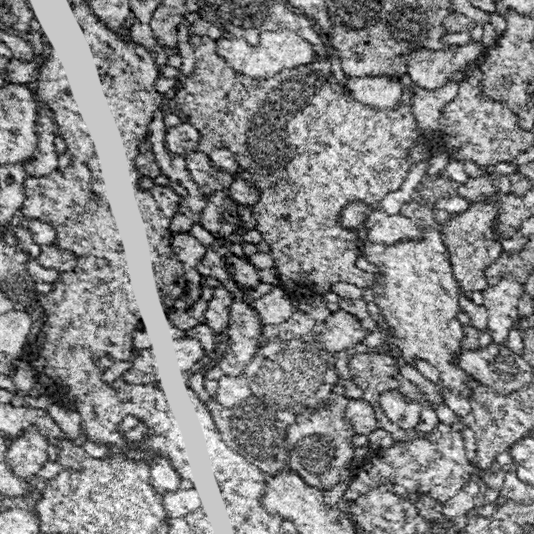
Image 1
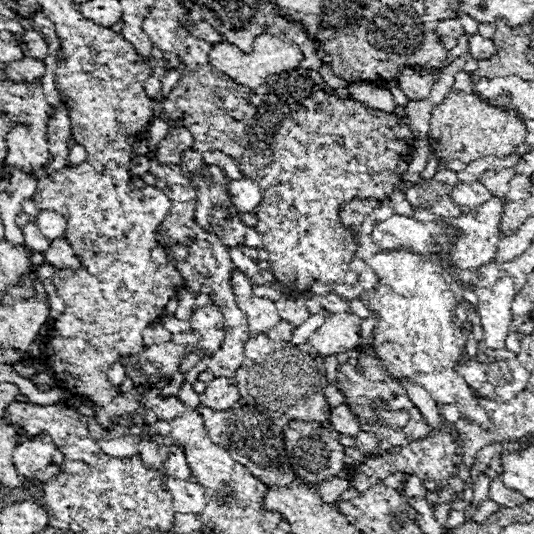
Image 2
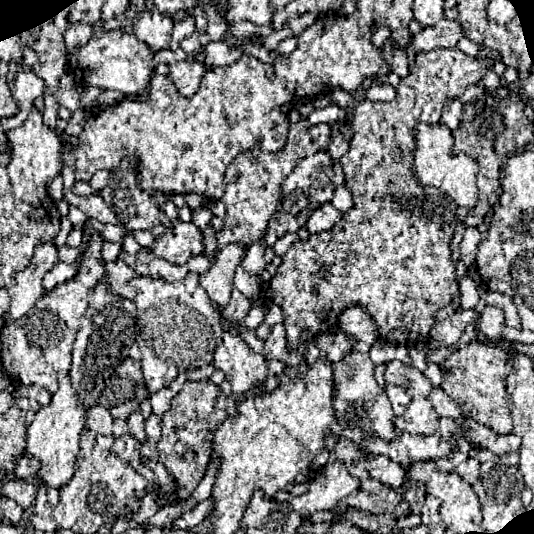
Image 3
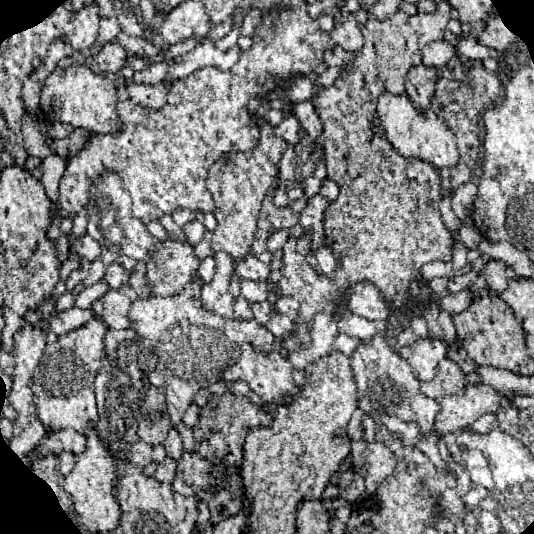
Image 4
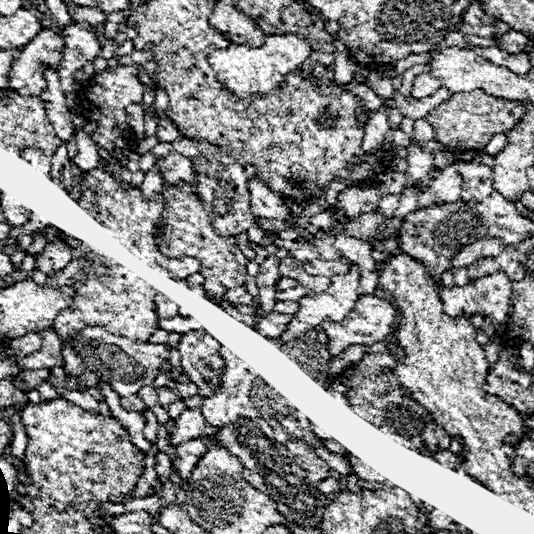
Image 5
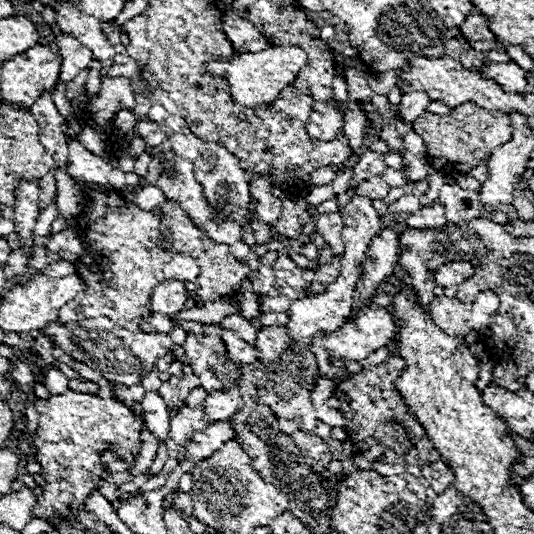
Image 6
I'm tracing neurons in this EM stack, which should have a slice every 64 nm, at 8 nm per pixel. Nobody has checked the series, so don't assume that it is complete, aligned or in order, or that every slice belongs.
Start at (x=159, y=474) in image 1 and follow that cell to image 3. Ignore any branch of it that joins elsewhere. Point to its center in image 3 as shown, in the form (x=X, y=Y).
(x=59, y=274)

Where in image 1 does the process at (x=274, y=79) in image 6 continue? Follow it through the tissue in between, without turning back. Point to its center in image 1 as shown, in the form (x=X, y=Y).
(x=278, y=50)

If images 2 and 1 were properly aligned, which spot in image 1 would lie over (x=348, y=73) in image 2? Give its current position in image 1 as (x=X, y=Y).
(x=361, y=68)

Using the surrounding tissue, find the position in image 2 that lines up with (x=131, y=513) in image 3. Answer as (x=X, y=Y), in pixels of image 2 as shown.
(x=427, y=498)

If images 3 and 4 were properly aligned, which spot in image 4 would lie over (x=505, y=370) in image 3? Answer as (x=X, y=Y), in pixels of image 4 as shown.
(x=521, y=318)

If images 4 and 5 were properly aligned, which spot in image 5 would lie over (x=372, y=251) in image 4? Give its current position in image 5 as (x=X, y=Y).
(x=322, y=172)

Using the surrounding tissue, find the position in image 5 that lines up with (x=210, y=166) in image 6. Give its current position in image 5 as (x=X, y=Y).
(x=211, y=164)

